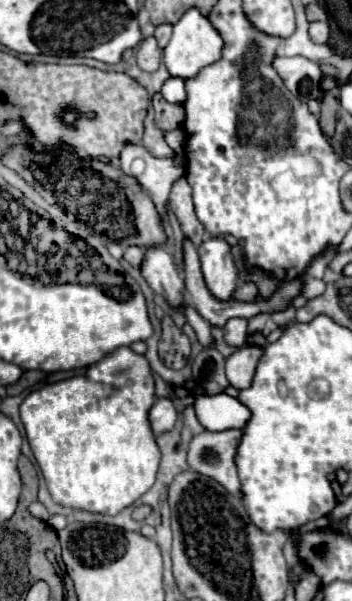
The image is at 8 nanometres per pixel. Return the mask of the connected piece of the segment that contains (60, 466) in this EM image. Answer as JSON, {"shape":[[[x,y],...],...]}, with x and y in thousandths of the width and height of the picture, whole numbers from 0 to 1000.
{"shape":[[[341,579],[261,606],[239,622],[131,639],[68,662],[57,672],[63,705],[153,835],[324,859],[358,842],[375,842],[438,805],[455,772],[455,749],[420,705],[420,682],[438,666],[426,602],[409,589],[386,589],[369,579]]]}

